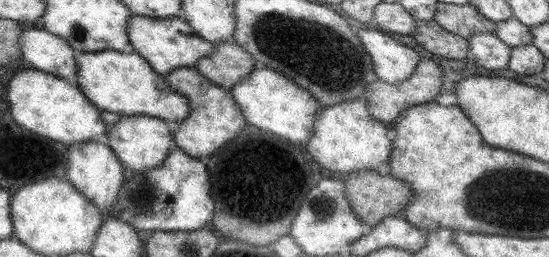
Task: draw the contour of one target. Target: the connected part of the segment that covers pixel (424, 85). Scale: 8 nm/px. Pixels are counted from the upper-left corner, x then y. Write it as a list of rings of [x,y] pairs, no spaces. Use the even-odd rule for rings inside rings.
[[[421,58],[413,74],[399,84],[389,84],[379,79],[374,80],[373,86],[369,86],[367,92],[364,92],[364,100],[367,103],[369,114],[375,120],[381,121],[386,125],[394,123],[402,110],[416,104],[425,104],[429,101],[434,101],[439,96],[442,75],[439,66],[433,60]]]

